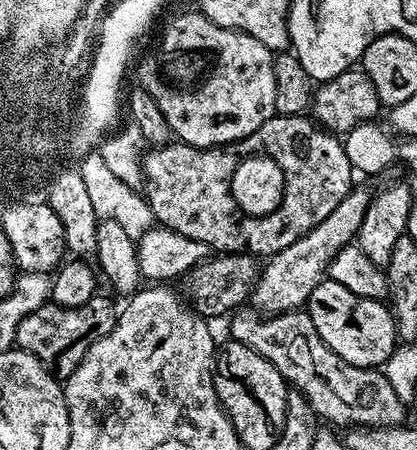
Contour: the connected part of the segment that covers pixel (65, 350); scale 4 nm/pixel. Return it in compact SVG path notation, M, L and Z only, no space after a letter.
M97 295L82 307L62 307L51 303L38 307L22 323L18 323L16 332L16 345L24 352L34 355L42 364L51 367L55 376L67 379L70 374L82 363L86 351L98 343L110 331L114 331L118 316L117 306L110 301L105 301L102 295Z

